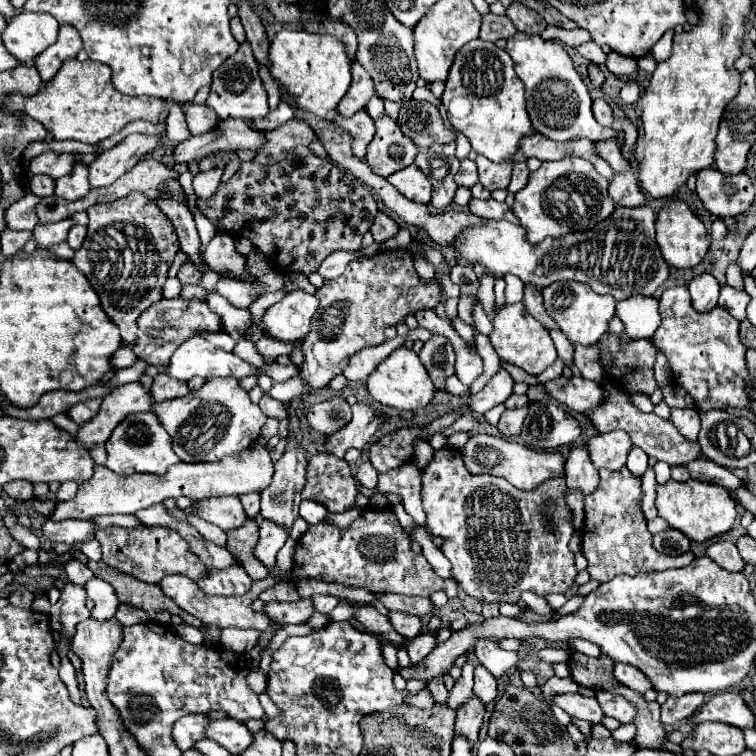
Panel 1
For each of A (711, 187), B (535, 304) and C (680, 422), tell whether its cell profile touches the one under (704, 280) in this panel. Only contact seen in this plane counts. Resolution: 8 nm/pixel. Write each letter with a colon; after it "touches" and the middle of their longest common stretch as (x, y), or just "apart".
A: apart
B: apart
C: apart

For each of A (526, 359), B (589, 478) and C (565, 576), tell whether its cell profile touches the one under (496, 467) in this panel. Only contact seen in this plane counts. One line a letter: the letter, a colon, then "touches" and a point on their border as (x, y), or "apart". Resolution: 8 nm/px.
A: apart
B: touches (564, 466)
C: touches (504, 477)

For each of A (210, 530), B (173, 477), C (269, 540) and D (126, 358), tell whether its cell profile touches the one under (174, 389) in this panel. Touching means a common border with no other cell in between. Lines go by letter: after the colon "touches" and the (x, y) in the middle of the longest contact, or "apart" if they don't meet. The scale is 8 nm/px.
A: apart
B: apart
C: apart
D: apart

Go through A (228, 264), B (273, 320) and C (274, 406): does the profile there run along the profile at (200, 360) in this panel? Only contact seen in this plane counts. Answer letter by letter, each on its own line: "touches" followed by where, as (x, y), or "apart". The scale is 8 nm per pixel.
A: apart
B: apart
C: apart

